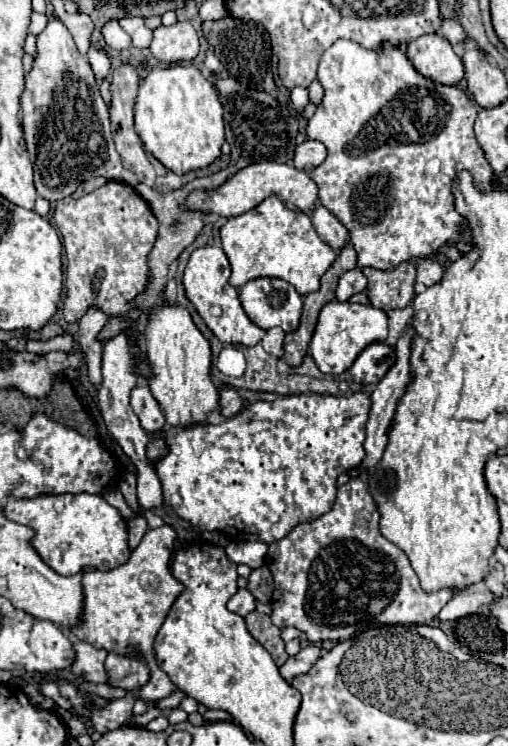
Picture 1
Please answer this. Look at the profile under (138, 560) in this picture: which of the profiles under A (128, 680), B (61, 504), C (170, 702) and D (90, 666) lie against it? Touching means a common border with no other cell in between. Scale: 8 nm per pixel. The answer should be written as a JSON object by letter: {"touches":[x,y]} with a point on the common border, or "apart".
{"A":{"touches":[141,660]},"B":{"touches":[116,566]},"C":{"touches":[165,697]},"D":{"touches":[92,645]}}

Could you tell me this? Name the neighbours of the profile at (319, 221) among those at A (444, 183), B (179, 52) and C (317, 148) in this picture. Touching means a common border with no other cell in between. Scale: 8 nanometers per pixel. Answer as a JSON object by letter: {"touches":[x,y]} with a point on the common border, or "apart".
{"A":{"touches":[338,219]},"B":"apart","C":"apart"}

